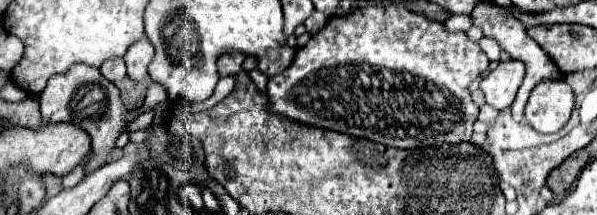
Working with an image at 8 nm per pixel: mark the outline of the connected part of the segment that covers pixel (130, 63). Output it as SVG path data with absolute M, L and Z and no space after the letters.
M147 38L135 42L135 44L127 50L127 56L123 58L125 64L127 64L127 76L129 76L133 82L149 80L147 68L149 68L149 64L153 62L153 56L155 56L155 50L153 50L153 46L151 46L151 42L149 42Z

